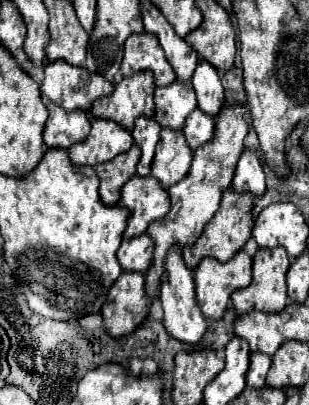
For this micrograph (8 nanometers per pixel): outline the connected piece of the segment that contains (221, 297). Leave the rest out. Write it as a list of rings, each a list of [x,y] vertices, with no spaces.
[[[247,250],[237,252],[227,264],[205,258],[195,268],[197,302],[207,320],[219,320],[229,304],[233,290],[247,288],[251,284],[251,256]]]

